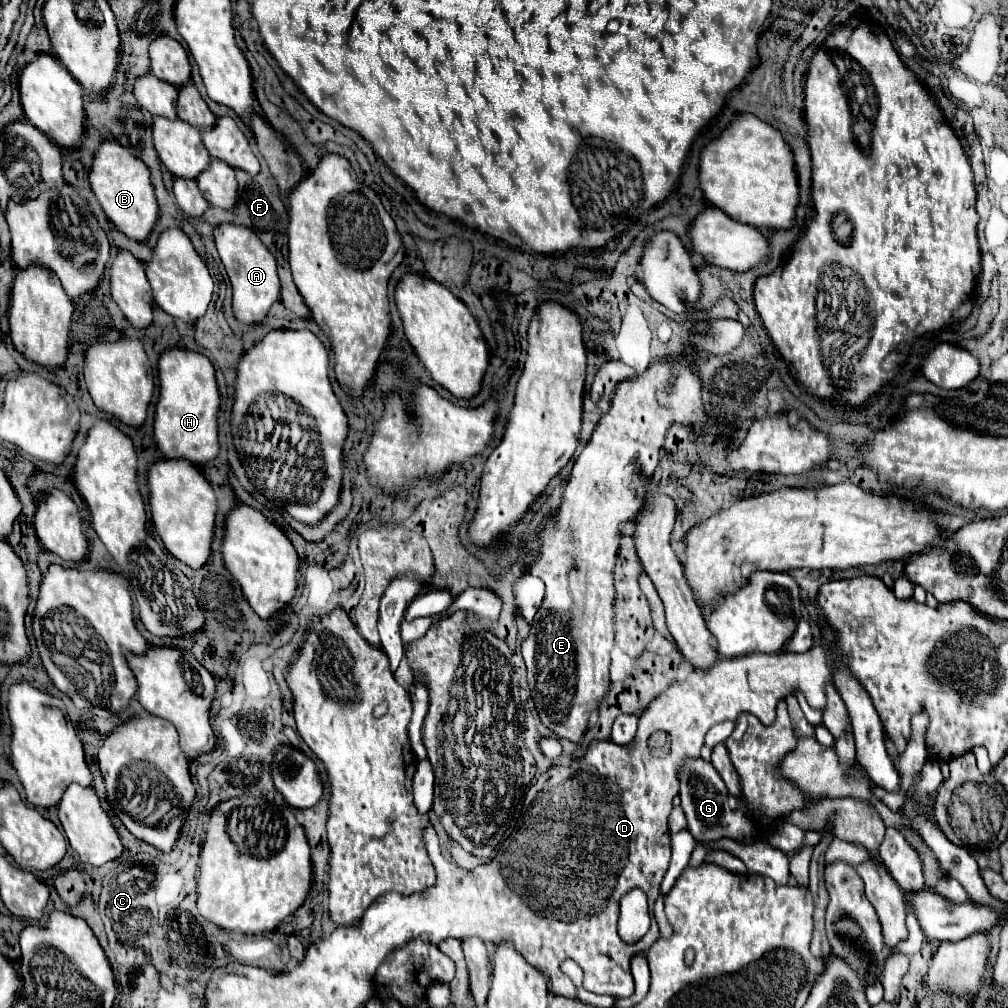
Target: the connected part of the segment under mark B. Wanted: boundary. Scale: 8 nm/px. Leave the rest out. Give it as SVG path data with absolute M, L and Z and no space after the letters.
M103 141L93 159L93 167L89 171L89 183L105 215L121 233L139 243L149 237L149 233L155 227L159 207L149 181L147 165L139 163L139 159L127 153L125 147L119 145L117 141Z

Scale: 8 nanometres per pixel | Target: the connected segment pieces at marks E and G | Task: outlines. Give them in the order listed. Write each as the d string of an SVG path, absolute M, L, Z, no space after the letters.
M683 359L669 363L651 363L645 373L631 381L623 381L617 387L609 413L605 413L581 451L571 469L569 481L565 485L565 495L561 509L549 519L541 531L543 553L531 565L529 573L543 579L547 585L547 595L543 607L539 609L531 627L537 631L537 639L523 639L521 653L527 665L527 685L535 701L541 723L563 739L577 743L587 731L589 715L601 705L609 693L609 653L613 647L613 565L619 549L621 525L635 521L643 501L639 477L653 475L663 439L673 423L707 423L703 401L701 401L701 381L693 367Z
M687 759L683 767L679 769L679 797L681 797L681 807L685 811L685 817L689 821L689 833L695 837L695 841L715 841L721 837L731 837L741 843L753 839L753 823L745 813L737 813L729 807L729 793L709 761L705 759Z

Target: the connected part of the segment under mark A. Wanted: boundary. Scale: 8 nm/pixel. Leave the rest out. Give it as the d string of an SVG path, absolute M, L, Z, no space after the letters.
M223 223L215 229L215 245L233 287L233 313L237 321L249 327L259 325L269 313L271 305L279 299L279 277L271 251L253 231L233 223Z

